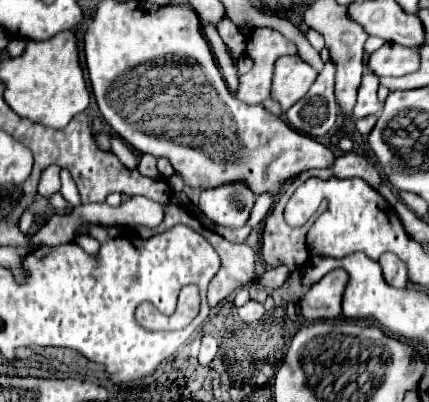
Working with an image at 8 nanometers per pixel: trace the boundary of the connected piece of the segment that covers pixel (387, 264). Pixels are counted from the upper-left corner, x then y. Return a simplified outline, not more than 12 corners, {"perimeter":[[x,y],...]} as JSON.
{"perimeter":[[396,254],[378,260],[386,284],[406,288],[406,264]]}

